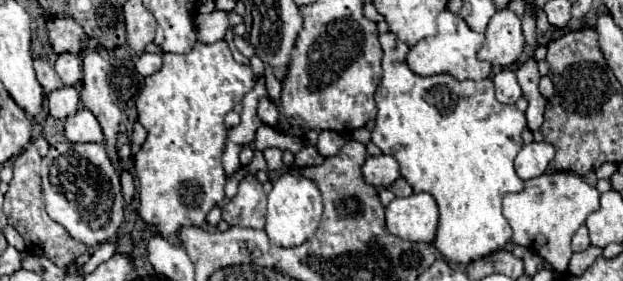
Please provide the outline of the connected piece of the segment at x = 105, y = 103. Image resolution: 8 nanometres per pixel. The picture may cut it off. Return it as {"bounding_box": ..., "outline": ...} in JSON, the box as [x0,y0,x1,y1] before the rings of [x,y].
{"bounding_box":[82,51,122,165],"outline":[[[86,51],[84,55],[84,67],[82,67],[82,103],[96,115],[104,137],[106,137],[106,149],[108,157],[114,165],[120,161],[118,153],[118,125],[122,121],[120,109],[112,103],[106,83],[108,73],[108,61],[102,59],[96,51]]]}

